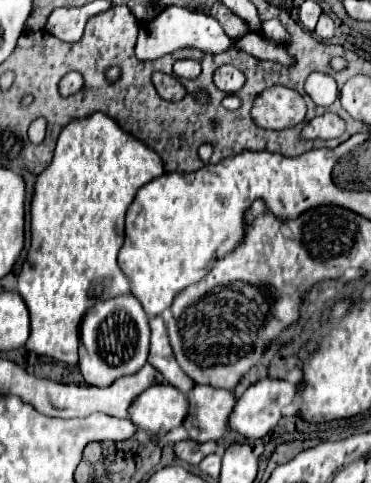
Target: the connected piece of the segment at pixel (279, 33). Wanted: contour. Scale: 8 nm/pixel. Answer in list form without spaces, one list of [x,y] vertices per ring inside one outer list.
[[[277,19],[262,22],[261,29],[267,35],[267,39],[271,39],[275,43],[287,43],[287,41],[291,41],[291,35],[283,29],[283,25]]]

